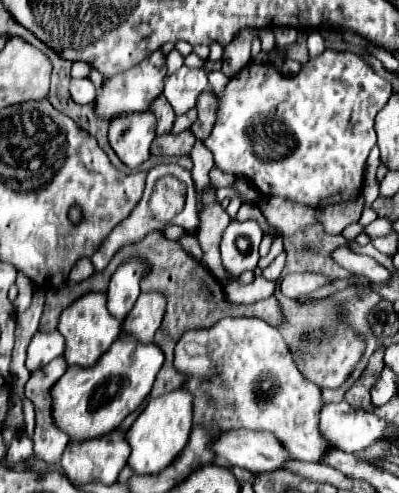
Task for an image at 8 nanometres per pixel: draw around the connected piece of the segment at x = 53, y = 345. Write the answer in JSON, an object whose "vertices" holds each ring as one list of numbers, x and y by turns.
{"vertices":[[58,331,54,333,36,333,28,345,28,371,38,371,48,365,52,359,64,355,64,341]]}

